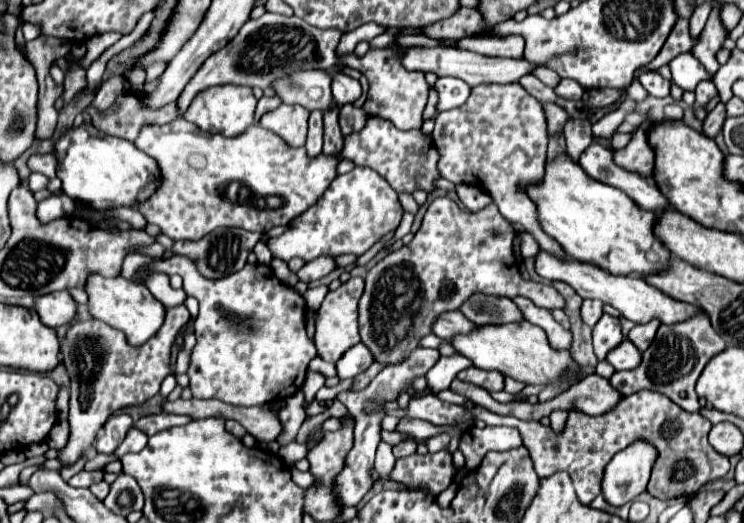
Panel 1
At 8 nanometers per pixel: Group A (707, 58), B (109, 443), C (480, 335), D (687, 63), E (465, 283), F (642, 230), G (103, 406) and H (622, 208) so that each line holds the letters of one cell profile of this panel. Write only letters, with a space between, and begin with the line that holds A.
A
B
C
D
E
F H
G

